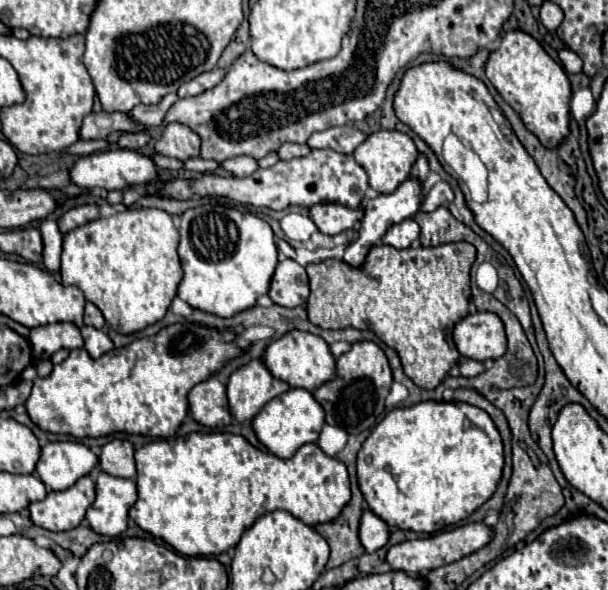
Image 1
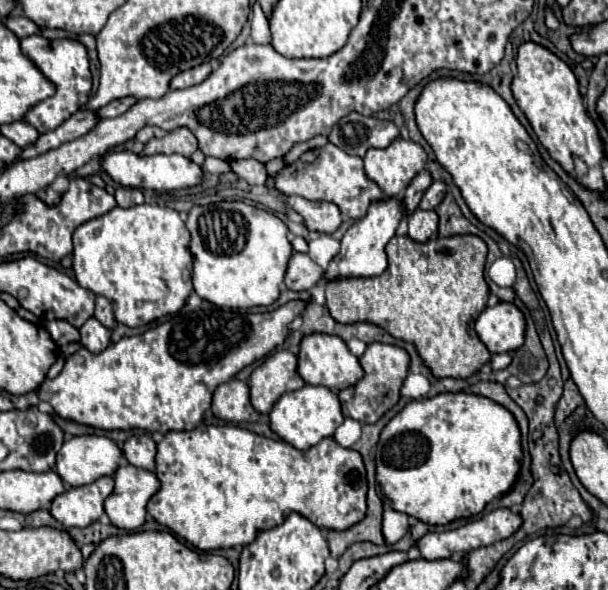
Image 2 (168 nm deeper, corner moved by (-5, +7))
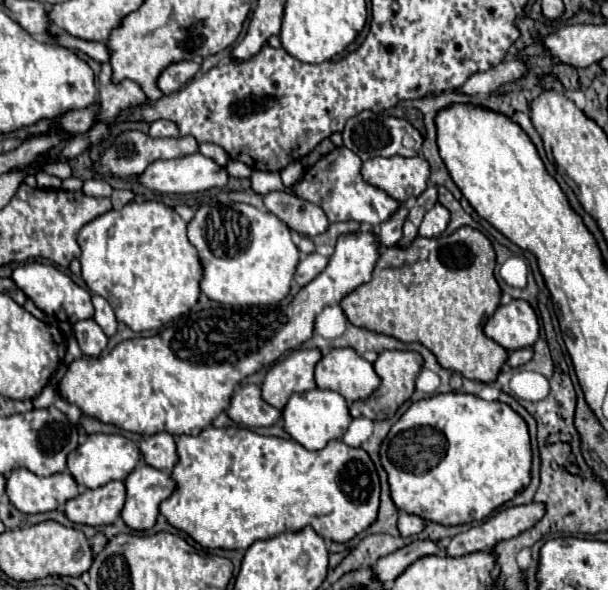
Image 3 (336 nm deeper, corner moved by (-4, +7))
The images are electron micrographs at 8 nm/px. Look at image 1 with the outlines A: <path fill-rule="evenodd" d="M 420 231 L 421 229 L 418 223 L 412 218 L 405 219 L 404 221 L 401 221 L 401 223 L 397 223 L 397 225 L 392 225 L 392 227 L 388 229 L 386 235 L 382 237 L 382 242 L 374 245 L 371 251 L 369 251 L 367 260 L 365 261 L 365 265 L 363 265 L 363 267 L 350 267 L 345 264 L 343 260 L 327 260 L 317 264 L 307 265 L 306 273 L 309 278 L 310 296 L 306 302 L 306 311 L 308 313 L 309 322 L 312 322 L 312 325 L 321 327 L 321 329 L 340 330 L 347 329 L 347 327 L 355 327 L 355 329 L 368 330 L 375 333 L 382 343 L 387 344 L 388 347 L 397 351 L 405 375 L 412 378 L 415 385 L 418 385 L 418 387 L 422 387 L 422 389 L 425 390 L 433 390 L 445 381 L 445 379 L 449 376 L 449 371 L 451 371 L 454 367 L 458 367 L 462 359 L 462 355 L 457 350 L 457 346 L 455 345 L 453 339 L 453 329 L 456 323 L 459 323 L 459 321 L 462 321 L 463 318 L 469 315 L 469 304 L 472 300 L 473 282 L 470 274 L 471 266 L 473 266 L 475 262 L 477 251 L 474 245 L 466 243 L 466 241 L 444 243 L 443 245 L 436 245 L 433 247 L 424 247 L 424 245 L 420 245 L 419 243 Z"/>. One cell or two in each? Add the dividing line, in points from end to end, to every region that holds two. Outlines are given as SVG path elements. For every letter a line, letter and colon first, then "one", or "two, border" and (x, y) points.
A: two, border (382, 242), (396, 248), (405, 248), (418, 243)

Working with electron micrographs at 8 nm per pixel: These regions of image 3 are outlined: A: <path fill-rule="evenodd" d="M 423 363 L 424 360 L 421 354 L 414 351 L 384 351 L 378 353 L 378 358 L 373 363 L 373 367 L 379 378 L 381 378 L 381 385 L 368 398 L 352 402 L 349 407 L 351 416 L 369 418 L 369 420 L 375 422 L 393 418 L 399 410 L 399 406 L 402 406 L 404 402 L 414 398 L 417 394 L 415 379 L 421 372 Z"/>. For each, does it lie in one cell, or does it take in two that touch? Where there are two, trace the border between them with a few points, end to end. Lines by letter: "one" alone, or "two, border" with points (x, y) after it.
A: one

